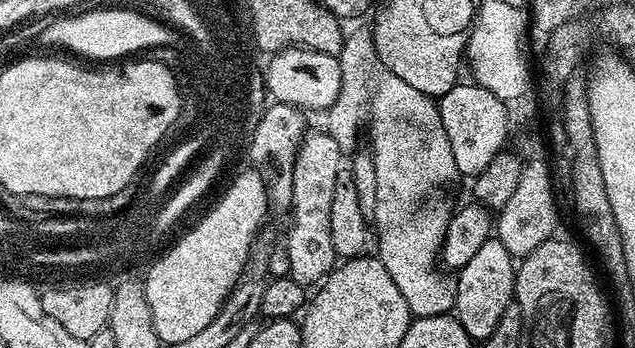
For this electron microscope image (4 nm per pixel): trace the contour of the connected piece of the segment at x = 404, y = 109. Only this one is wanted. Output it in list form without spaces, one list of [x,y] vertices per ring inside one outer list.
[[[368,27],[357,28],[344,37],[339,59],[339,98],[327,110],[327,131],[343,150],[352,149],[369,100],[368,147],[375,158],[375,232],[381,235],[378,240],[376,237],[375,248],[377,244],[379,258],[387,266],[387,274],[391,274],[395,286],[399,286],[399,294],[407,298],[414,317],[452,313],[457,302],[457,282],[439,267],[451,208],[441,200],[425,200],[436,188],[459,176],[451,144],[440,121],[438,101],[419,94],[403,78],[395,78],[395,74],[384,68]]]

